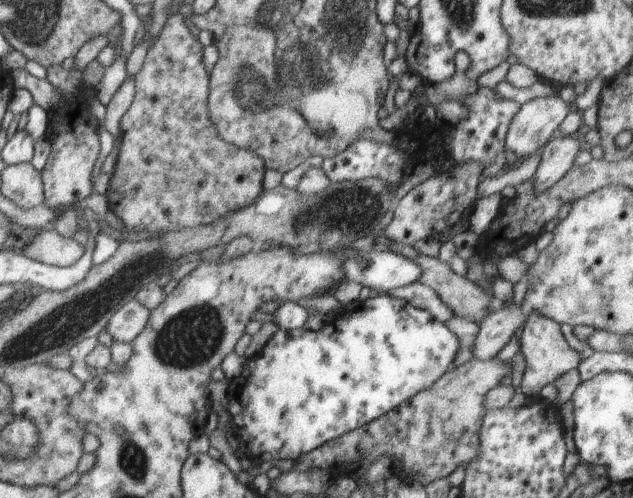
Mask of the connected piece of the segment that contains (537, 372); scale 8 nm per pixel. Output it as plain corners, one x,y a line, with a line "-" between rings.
532,313
523,324
518,338
518,347
527,367
519,383
519,390
526,398
534,398
543,386
552,384
561,374
565,374
567,370
578,366
577,352
569,348
565,338
561,335
561,331
559,331
559,325
537,313

